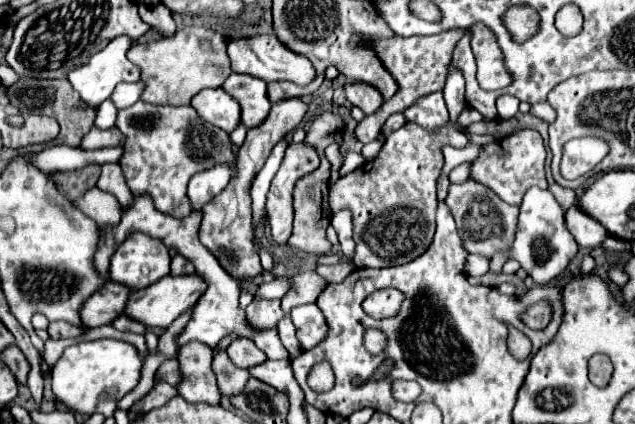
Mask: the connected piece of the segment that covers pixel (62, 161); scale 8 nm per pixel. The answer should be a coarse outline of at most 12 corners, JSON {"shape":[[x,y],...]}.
{"shape":[[67,144],[33,154],[41,170],[79,170],[121,158],[121,148],[83,150]]}

